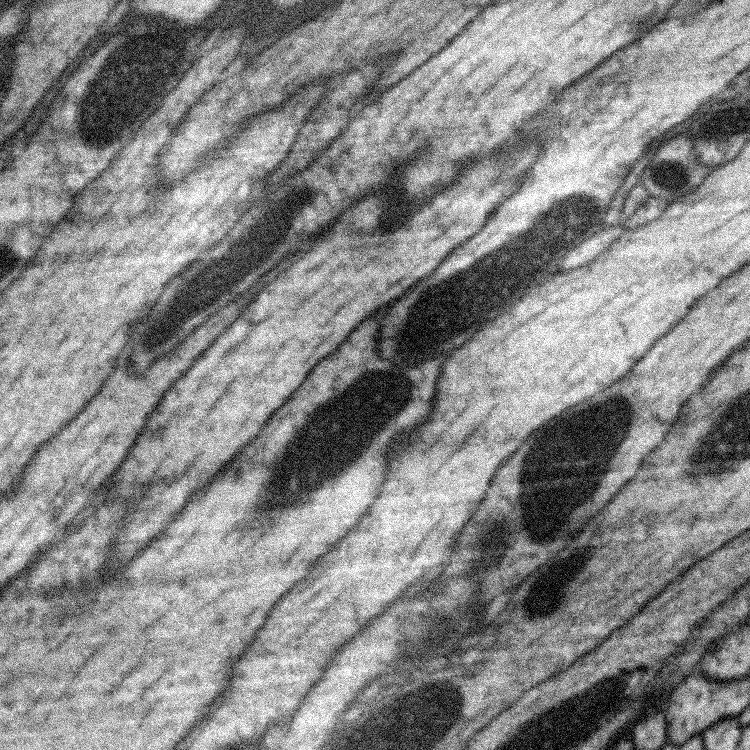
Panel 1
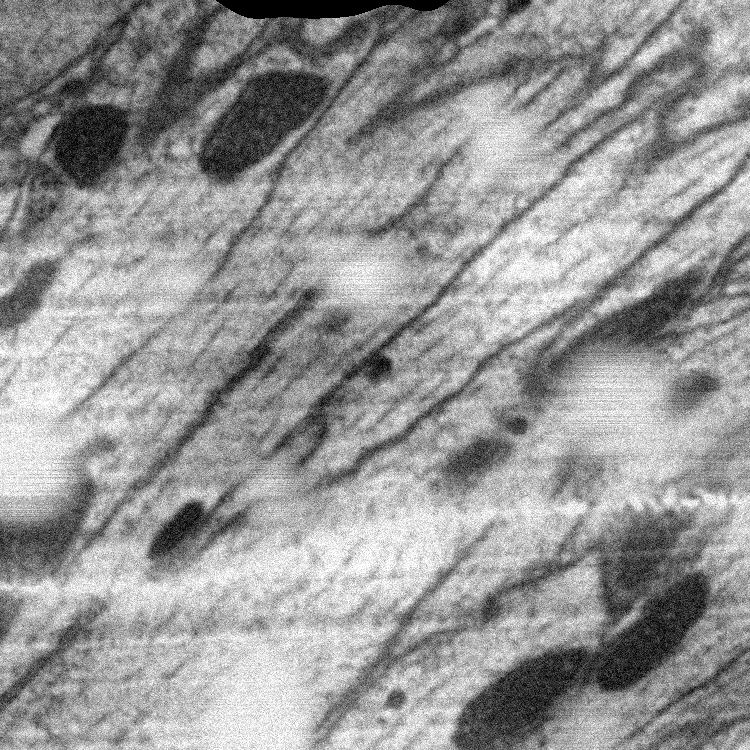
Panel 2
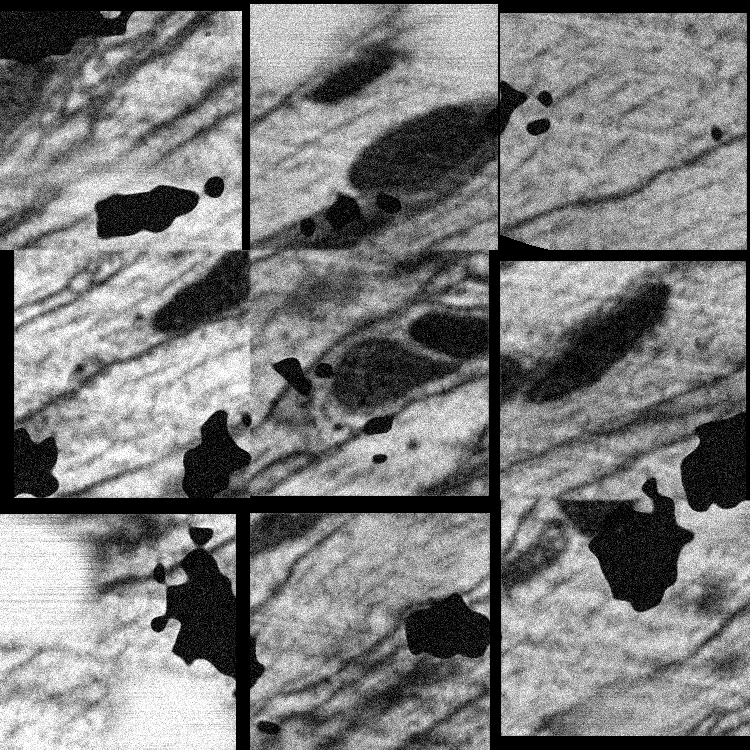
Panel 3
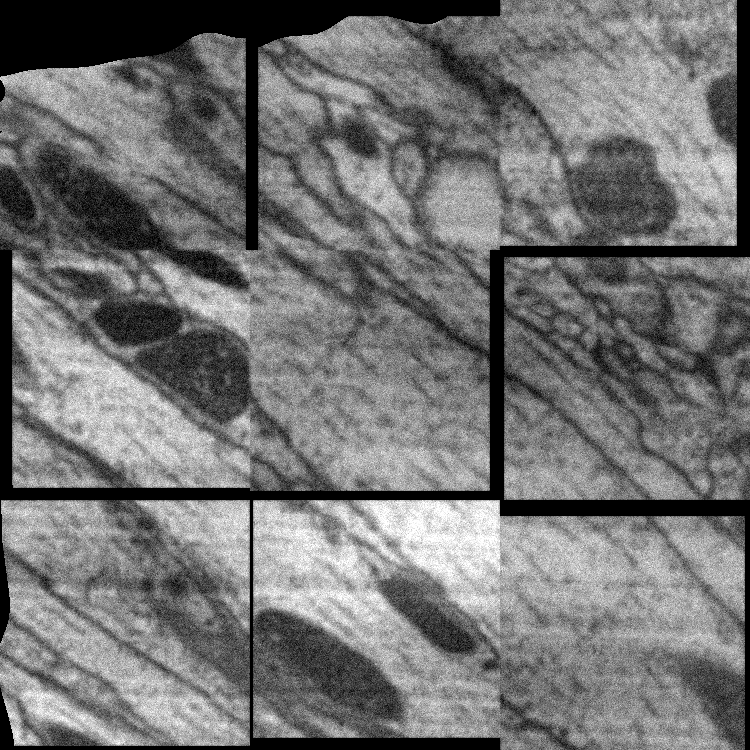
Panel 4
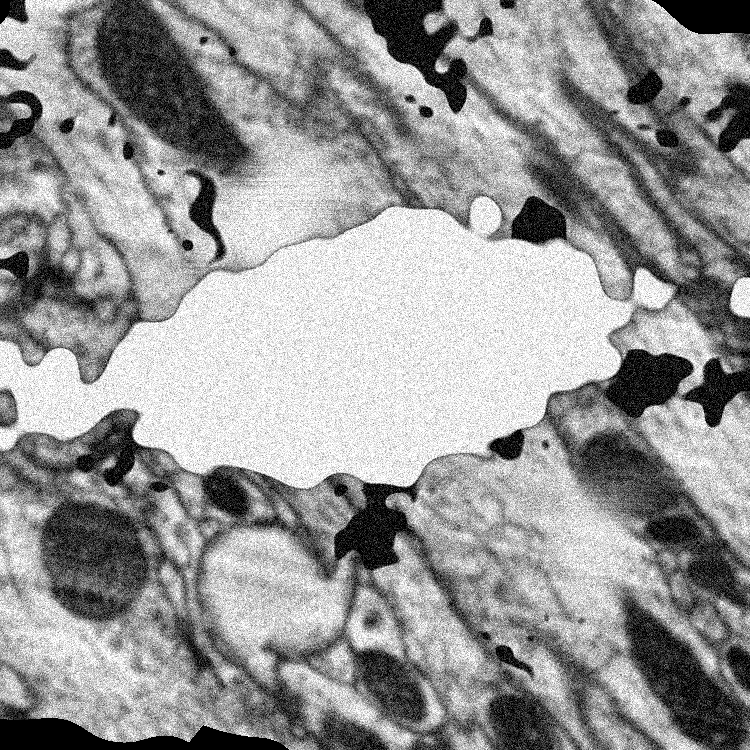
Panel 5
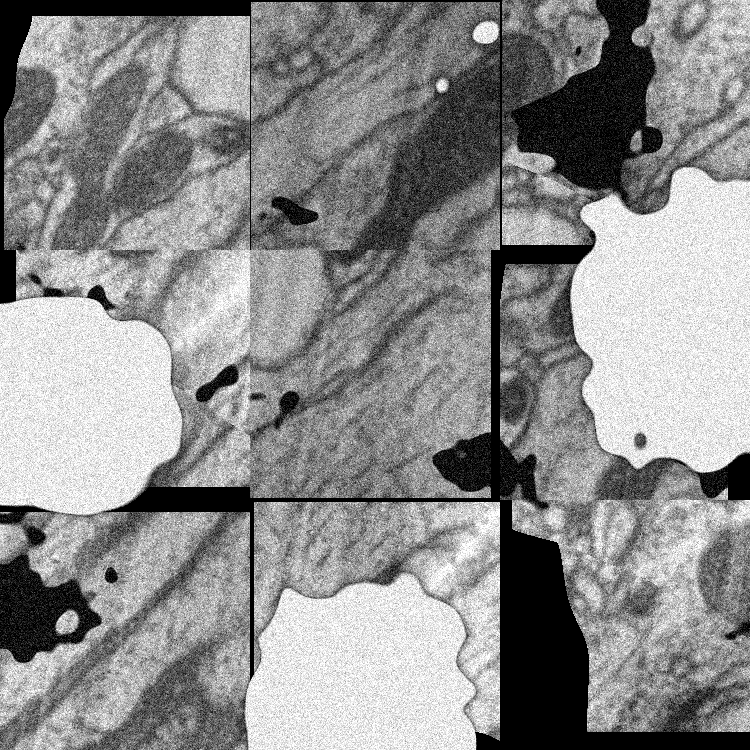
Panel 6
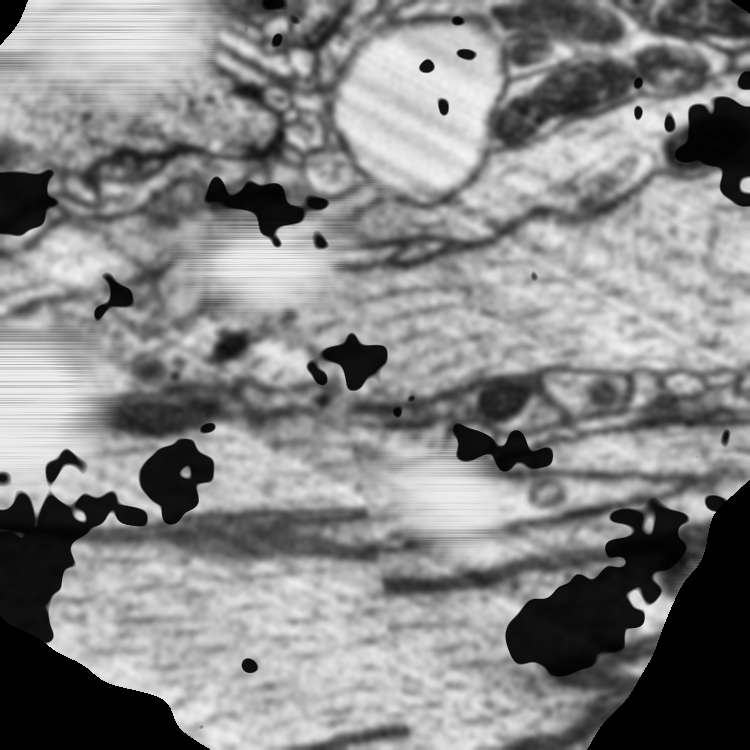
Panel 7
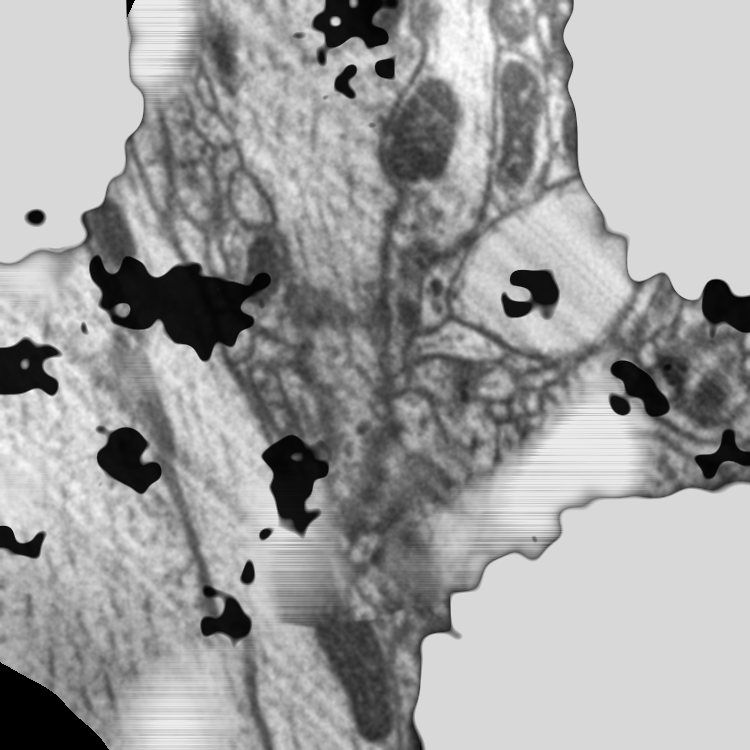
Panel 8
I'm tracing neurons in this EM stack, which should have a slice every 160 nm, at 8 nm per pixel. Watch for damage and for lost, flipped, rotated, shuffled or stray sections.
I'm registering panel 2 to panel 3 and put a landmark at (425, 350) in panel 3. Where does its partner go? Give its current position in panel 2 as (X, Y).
(732, 362)

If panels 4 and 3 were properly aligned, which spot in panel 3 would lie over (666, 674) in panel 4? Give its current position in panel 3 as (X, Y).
(609, 65)

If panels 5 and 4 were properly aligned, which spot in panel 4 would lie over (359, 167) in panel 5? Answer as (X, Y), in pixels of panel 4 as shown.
(500, 660)

